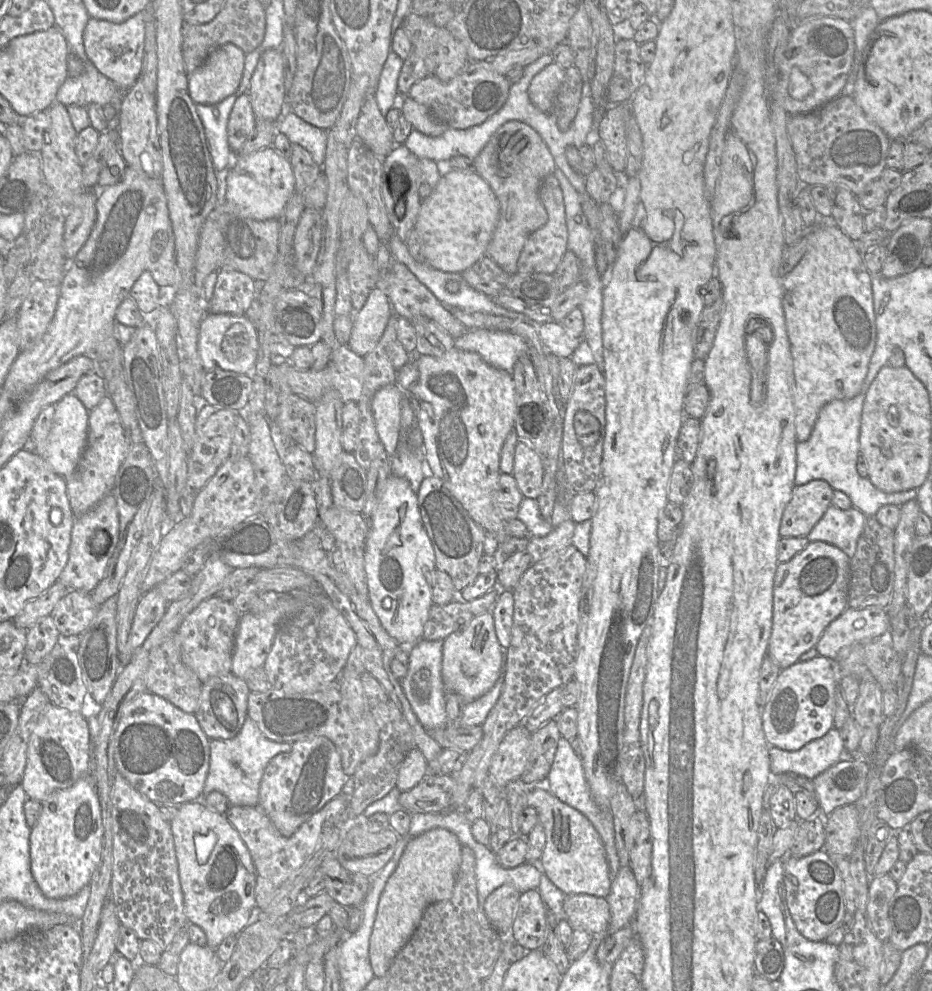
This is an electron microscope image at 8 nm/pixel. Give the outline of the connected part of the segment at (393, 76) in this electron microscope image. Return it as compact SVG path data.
M392 50L383 65L379 82L375 90L378 108L383 116L393 107L398 94L397 84L403 60Z

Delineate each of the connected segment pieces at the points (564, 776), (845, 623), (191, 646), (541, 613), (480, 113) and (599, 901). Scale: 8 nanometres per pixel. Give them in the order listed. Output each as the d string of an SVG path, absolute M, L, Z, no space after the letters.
M560 737L550 772L545 780L547 789L559 800L585 815L597 830L603 843L611 883L620 869L620 860L615 845L613 815L609 809L600 807L594 800L588 782L585 778L581 758L577 756L564 737Z
M847 607L823 631L815 645L818 655L835 660L839 652L855 643L868 643L890 633L890 616L886 608Z
M214 595L202 601L179 626L176 633L180 638L182 660L202 683L212 677L231 672L240 617L241 614L236 610L232 601Z
M569 545L563 551L559 551L557 554L550 555L549 557L531 565L527 571L520 578L518 584L513 589L514 594L514 615L513 615L513 625L512 625L512 637L509 647L506 649L506 674L504 680L504 686L501 695L488 714L485 722L482 725L483 735L480 742L475 746L475 748L469 753L468 758L459 772L449 774L453 776L455 780L455 785L453 787L453 794L451 798L451 809L458 809L466 802L467 798L471 792L476 789L481 782L490 776L489 768L494 754L496 753L501 741L508 731L514 727L523 723L527 716L532 712L532 710L545 698L545 696L551 692L553 689L562 687L570 679L574 678L574 668L577 660L577 646L578 646L578 625L579 625L579 607L580 600L582 597L582 586L585 578L585 573L587 569L587 557L584 556L574 545Z
M490 60L469 62L464 70L449 81L429 75L417 81L408 96L428 108L431 114L448 127L467 129L487 120L506 102L510 90L506 75L498 73Z
M588 894L566 895L563 909L573 930L594 935L608 929L610 909L605 898Z

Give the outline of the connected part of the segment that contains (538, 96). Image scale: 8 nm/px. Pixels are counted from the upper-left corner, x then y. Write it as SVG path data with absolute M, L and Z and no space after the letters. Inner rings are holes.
M556 62L547 65L532 79L528 95L530 101L541 111L553 110L557 92L565 77L566 69Z

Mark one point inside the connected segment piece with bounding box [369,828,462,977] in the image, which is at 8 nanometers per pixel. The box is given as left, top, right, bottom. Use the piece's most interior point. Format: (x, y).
(426, 873)

